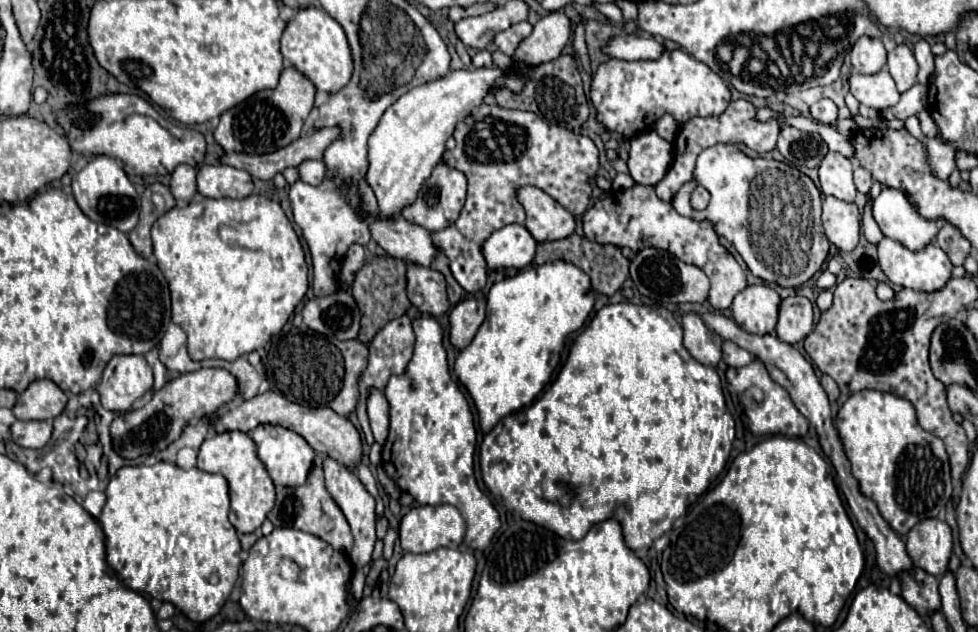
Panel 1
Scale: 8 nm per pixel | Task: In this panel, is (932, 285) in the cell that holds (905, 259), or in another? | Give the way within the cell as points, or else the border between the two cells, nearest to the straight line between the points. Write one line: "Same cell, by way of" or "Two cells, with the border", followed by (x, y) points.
Same cell, by way of (917, 276)

